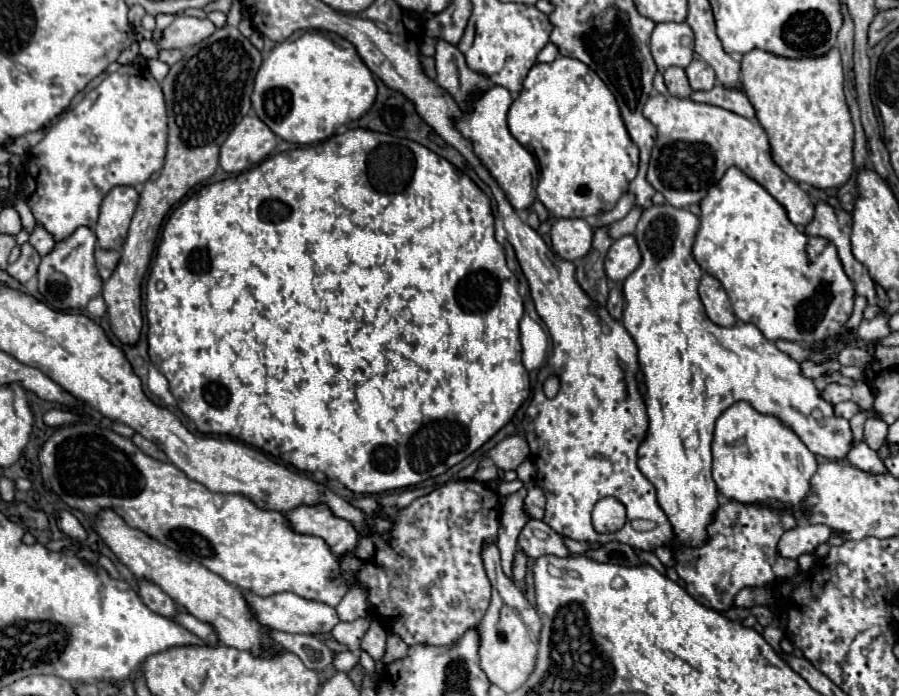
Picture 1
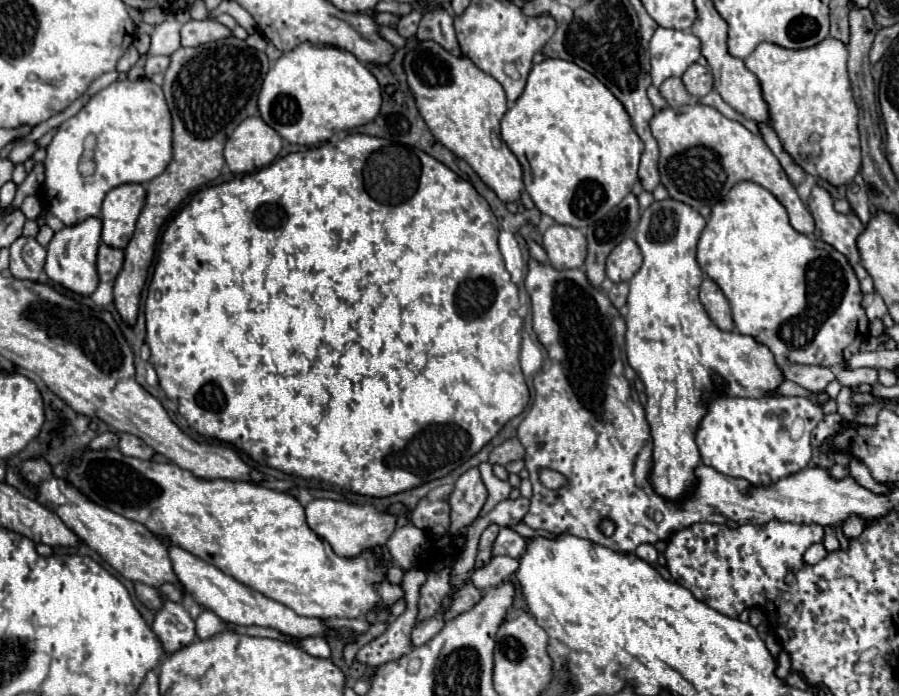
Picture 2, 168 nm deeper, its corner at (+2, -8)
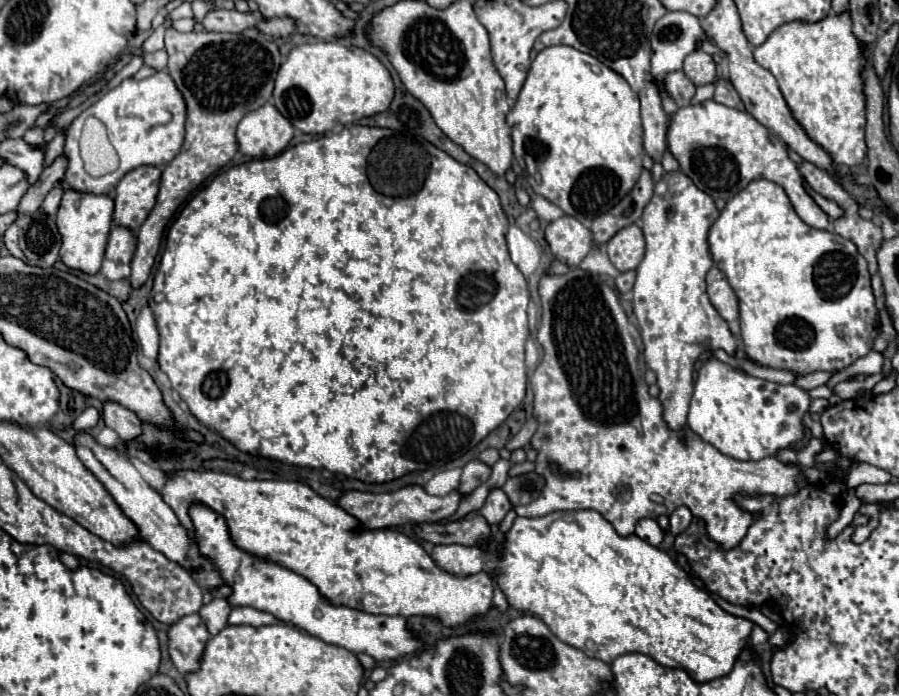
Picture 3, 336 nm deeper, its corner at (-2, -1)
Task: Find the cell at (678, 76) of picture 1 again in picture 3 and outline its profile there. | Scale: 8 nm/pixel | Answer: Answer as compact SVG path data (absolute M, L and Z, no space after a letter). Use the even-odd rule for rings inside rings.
M673 71L665 77L663 81L665 85L665 91L675 99L675 103L681 107L681 105L689 105L691 97L695 95L695 85L685 77L683 71Z

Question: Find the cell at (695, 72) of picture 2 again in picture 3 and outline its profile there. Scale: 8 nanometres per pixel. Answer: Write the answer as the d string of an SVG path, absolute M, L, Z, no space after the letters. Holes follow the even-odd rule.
M697 49L693 53L689 53L685 57L683 63L683 73L695 83L695 85L707 85L713 83L715 79L715 61L711 55L707 55L705 51Z

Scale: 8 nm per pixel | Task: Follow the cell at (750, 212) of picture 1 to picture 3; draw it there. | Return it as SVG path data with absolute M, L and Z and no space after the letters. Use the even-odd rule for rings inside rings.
M757 179L757 181L751 181L731 201L727 201L719 219L709 229L709 247L711 247L711 257L713 257L715 265L725 273L725 277L729 279L729 283L731 283L735 295L737 295L741 339L743 339L743 345L745 345L745 353L753 363L763 365L763 367L787 369L787 371L793 371L797 375L807 375L807 373L813 373L813 371L843 369L843 367L851 365L853 361L857 361L859 357L867 355L873 349L873 341L877 337L877 307L875 307L875 299L873 299L873 289L871 289L871 279L869 279L865 257L857 251L857 247L851 241L837 241L833 237L833 233L819 231L819 229L813 229L813 227L805 225L799 219L799 215L795 213L793 205L791 205L791 201L789 201L789 197L787 197L787 193L783 191L781 185L771 183L767 179Z

